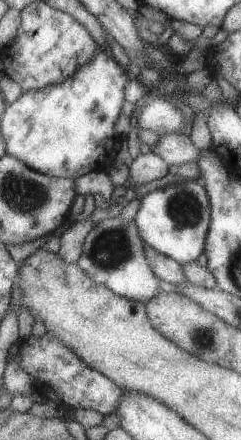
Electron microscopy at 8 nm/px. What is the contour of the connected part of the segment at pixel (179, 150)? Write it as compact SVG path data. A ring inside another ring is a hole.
M168 133L160 137L160 141L151 148L152 152L159 155L171 165L186 165L198 161L202 150L192 142L190 136L184 133Z

